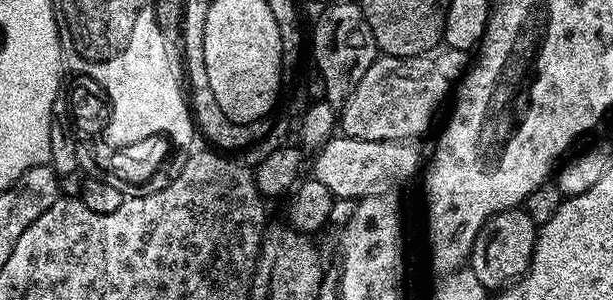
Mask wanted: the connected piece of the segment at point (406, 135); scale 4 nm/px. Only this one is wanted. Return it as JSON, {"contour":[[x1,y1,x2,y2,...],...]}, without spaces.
{"contour":[[382,54,363,73,359,89,348,100,339,115,339,127,352,139,363,141,417,141,429,131,437,110,451,95,449,79,429,57,400,59]]}

